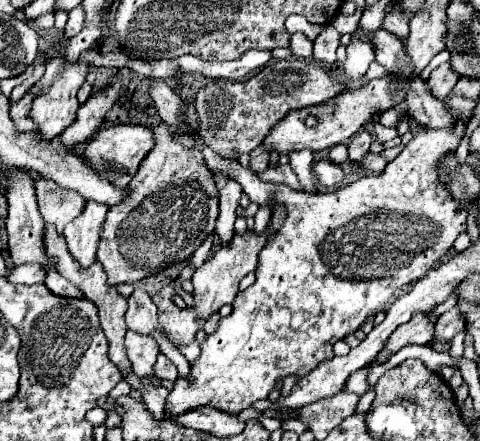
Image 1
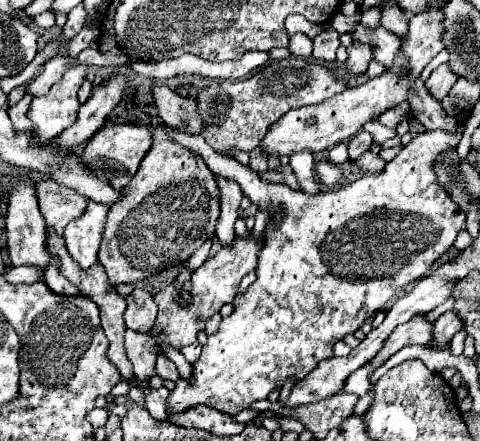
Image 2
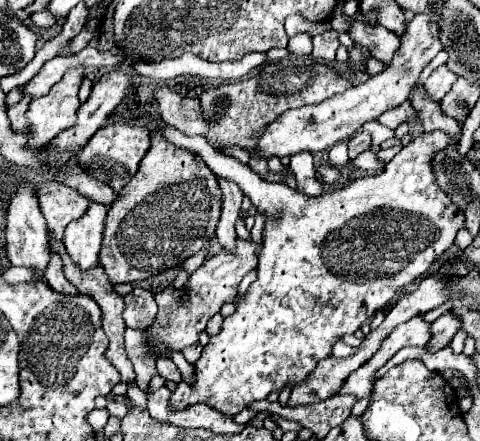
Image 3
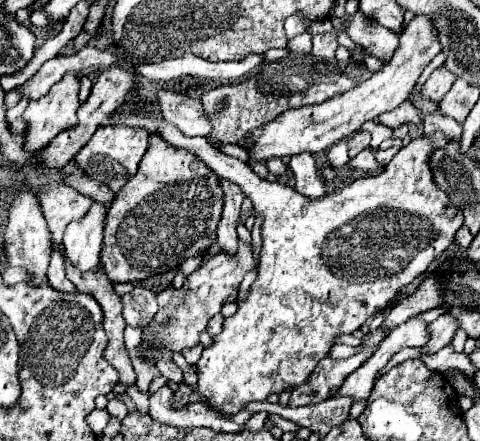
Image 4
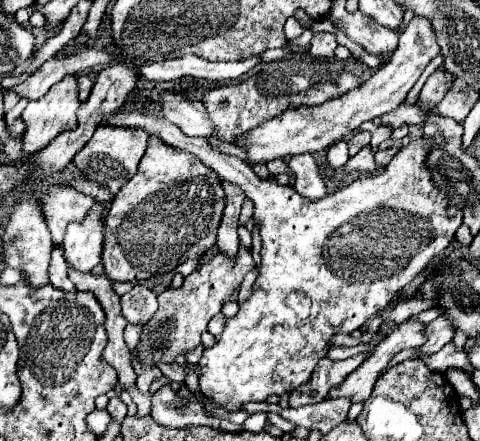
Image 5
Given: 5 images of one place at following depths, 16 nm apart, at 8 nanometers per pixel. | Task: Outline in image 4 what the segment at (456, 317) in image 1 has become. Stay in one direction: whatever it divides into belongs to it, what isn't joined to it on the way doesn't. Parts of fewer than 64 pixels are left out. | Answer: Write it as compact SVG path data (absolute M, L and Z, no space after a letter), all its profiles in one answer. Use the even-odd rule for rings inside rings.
M442 314L432 324L428 324L428 344L422 346L422 352L424 354L438 352L440 348L452 342L452 336L456 334L456 330L458 330L456 322L448 314Z

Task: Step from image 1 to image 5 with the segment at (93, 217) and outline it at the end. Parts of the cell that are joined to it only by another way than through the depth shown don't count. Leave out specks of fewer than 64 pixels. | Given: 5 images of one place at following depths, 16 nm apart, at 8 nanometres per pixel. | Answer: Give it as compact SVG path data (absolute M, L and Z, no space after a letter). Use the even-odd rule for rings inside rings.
M100 206L92 210L88 220L70 224L64 236L64 258L70 268L90 272L102 260L104 234L100 228Z

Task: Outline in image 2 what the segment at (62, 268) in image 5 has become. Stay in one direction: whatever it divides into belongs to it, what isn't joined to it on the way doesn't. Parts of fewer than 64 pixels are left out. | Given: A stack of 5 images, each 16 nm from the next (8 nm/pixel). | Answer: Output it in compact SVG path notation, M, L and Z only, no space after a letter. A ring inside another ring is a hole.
M52 258L52 262L48 264L46 272L44 272L44 282L48 284L50 290L58 292L58 294L68 294L68 296L76 296L80 294L78 288L74 284L70 284L62 272L60 272L60 260L58 258Z

